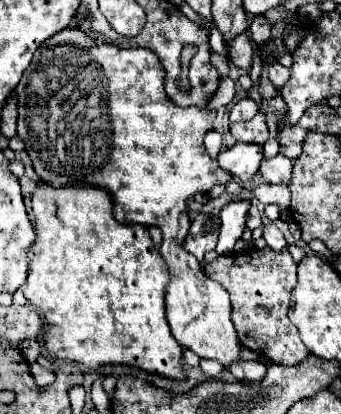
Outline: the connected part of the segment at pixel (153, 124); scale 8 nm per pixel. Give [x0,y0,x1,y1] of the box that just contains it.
[16,29,240,369]

